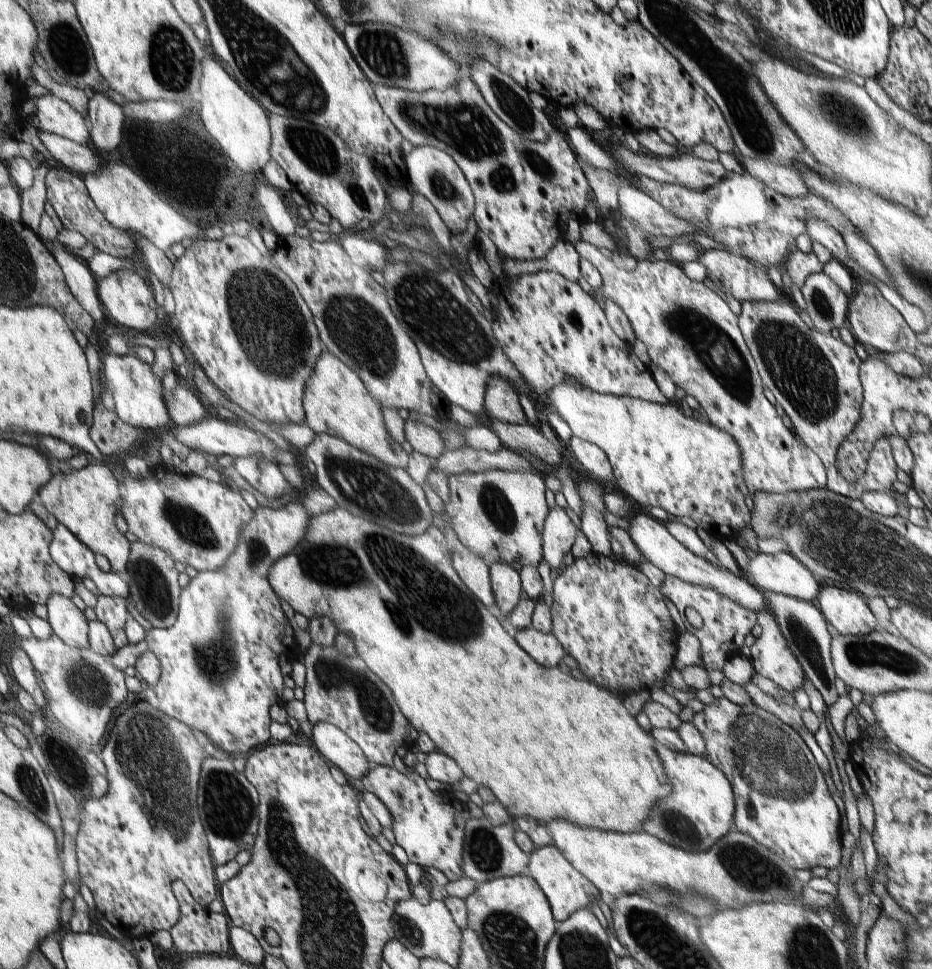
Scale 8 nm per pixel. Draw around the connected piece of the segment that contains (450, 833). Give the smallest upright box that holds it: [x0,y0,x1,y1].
[359,766,469,882]

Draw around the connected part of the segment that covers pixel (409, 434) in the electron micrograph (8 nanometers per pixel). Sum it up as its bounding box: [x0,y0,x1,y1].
[405,420,445,460]

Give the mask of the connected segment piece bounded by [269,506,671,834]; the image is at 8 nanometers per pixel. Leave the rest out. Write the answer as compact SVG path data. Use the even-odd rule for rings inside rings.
M333 506L333 510L327 510L325 514L323 512L311 512L311 516L309 516L309 524L307 524L307 532L305 532L305 538L289 552L289 554L285 554L283 558L279 558L273 566L271 566L271 570L269 570L269 580L271 580L271 588L295 610L295 612L299 612L299 614L303 614L307 620L311 620L311 618L329 618L331 622L335 622L335 628L337 628L337 634L345 634L345 636L349 636L351 638L351 642L355 644L355 652L357 652L357 656L367 664L367 668L371 670L371 672L375 672L375 676L379 676L379 680L383 680L383 684L391 690L391 694L393 694L393 698L395 698L395 702L397 702L397 706L399 706L399 710L403 712L403 716L411 722L411 726L413 726L413 732L425 732L431 740L433 740L433 744L437 746L437 750L439 752L443 752L443 754L447 754L449 758L453 758L455 760L455 764L459 764L459 768L463 770L463 776L467 776L467 778L471 778L477 786L485 786L485 788L489 788L491 792L493 792L493 796L495 796L495 800L497 802L501 802L505 808L507 808L507 812L511 814L511 818L513 816L525 816L525 818L533 818L533 820L537 820L539 824L545 824L545 822L551 822L551 820L567 820L567 822L571 822L571 824L577 824L577 826L581 826L581 828L597 828L597 830L605 830L605 832L619 832L619 834L627 834L627 832L641 832L639 830L639 826L647 820L647 814L651 812L651 806L659 800L659 798L665 798L669 792L671 792L671 784L669 784L669 780L667 780L667 776L665 776L665 772L663 772L663 766L661 766L661 760L659 760L659 756L655 754L655 740L651 738L651 734L647 734L647 732L643 732L643 728L637 724L637 720L633 718L633 716L629 716L627 714L627 710L623 708L623 700L621 698L615 698L613 694L609 694L609 692L605 692L605 690L601 690L597 684L593 684L593 682L587 682L587 680L575 680L571 674L565 674L565 672L561 672L559 668L545 668L545 666L541 666L541 664L537 664L517 642L515 642L515 638L511 638L503 628L501 628L501 624L499 624L499 616L495 616L487 606L483 606L481 604L481 600L467 588L467 584L463 584L463 580L461 580L461 576L459 574L455 574L455 570L451 568L451 552L447 550L447 544L445 544L445 540L443 540L443 534L431 524L429 528L427 528L427 532L423 532L421 536L403 536L403 534L397 534L397 532L391 532L387 526L379 526L379 524L373 524L373 522L369 522L369 520L363 520L363 518L359 518L359 516L353 516L351 512L347 512L345 508L339 508L339 506Z

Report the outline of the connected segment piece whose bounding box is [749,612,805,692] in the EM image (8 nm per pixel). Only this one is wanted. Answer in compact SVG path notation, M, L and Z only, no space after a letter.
M759 612L757 624L761 634L755 638L753 646L749 648L749 660L755 668L755 674L761 674L775 682L777 686L785 688L787 692L795 692L803 684L803 668L789 650L777 620L771 612Z

